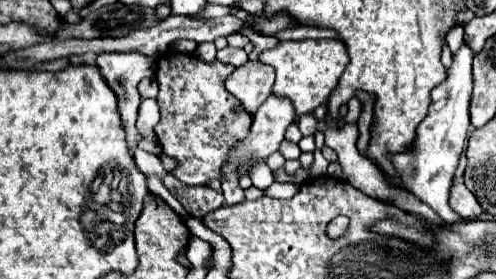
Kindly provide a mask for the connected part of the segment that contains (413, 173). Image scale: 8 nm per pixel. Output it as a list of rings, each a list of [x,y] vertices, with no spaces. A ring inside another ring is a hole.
[[[463,45],[453,57],[453,65],[447,69],[449,79],[433,89],[429,115],[421,121],[419,135],[413,147],[401,155],[391,157],[395,169],[401,175],[401,183],[405,185],[405,189],[415,197],[419,197],[423,203],[427,203],[445,223],[463,221],[463,217],[453,213],[453,209],[449,207],[449,189],[471,125],[469,121],[469,101],[473,89],[471,61],[473,61],[473,53],[469,53],[469,47]]]

